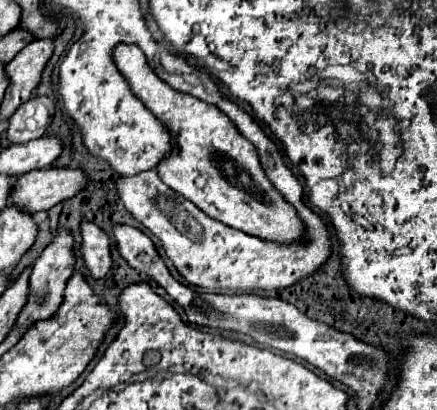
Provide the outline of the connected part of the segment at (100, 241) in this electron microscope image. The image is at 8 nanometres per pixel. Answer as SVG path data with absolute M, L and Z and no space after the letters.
M80 222L82 260L92 278L104 278L112 266L110 238L92 222Z

